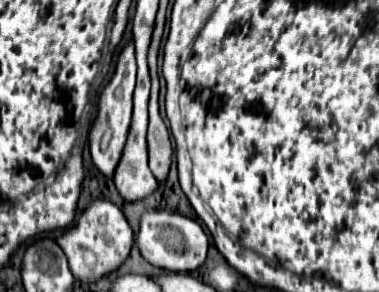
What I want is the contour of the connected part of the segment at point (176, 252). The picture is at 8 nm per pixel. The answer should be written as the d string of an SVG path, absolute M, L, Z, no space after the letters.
M146 209L142 213L136 245L148 263L172 273L190 273L198 269L208 253L208 237L204 229L196 221L164 209Z

